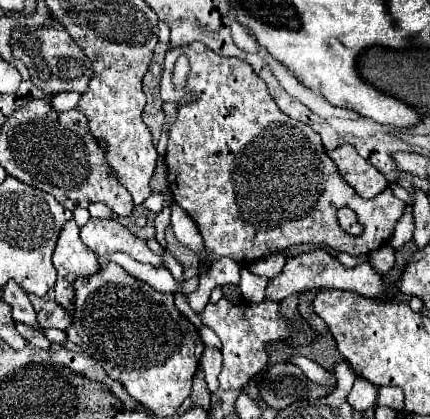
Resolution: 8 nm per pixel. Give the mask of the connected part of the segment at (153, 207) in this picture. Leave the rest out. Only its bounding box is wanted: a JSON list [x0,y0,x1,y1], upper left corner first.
[143,191,173,213]

